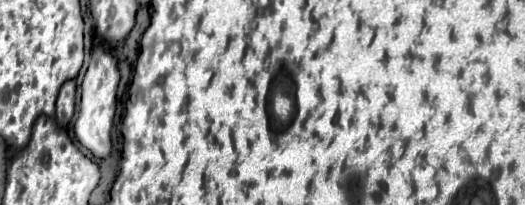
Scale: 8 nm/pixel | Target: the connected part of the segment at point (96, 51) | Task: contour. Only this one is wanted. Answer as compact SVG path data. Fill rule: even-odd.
M96 45L90 55L90 65L86 69L86 75L82 79L82 91L80 91L80 113L74 125L78 141L98 159L108 157L112 149L112 121L116 113L116 89L120 81L120 71L116 65L114 55L104 49L102 45Z

